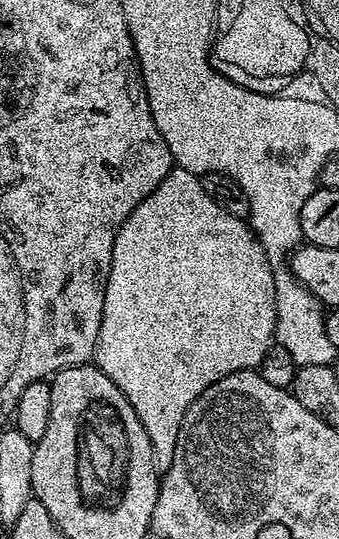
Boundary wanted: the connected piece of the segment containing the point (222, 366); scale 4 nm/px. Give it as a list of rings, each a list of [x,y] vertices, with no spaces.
[[[177,166],[171,167],[170,173],[132,210],[132,214],[122,223],[116,234],[116,242],[112,250],[112,266],[108,274],[108,286],[104,294],[104,314],[98,341],[94,347],[93,363],[128,398],[132,410],[136,410],[136,418],[140,418],[140,426],[144,426],[144,434],[148,434],[148,442],[152,442],[154,465],[159,474],[165,474],[172,464],[172,454],[176,450],[176,438],[180,438],[180,426],[184,422],[184,414],[188,414],[188,406],[200,398],[208,386],[220,382],[220,378],[228,378],[228,374],[248,372],[259,367],[258,363],[275,347],[274,331],[276,330],[276,294],[274,293],[274,269],[268,262],[264,250],[260,246],[258,236],[243,217],[228,214],[224,206],[220,206],[204,190],[201,179],[195,173]]]

